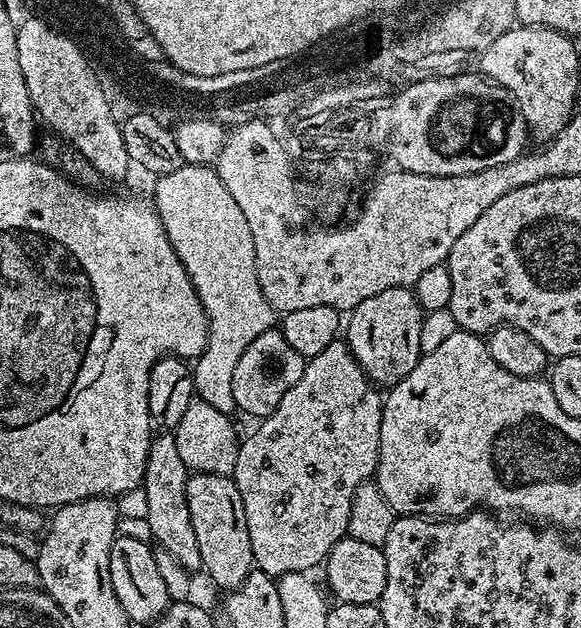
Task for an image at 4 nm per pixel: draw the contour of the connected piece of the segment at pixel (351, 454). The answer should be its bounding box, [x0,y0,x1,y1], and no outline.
[233,342,383,577]

